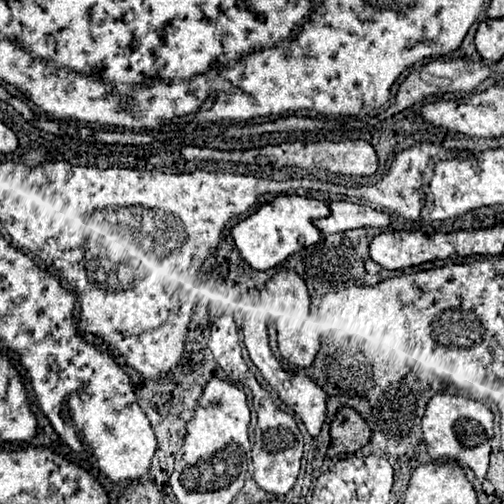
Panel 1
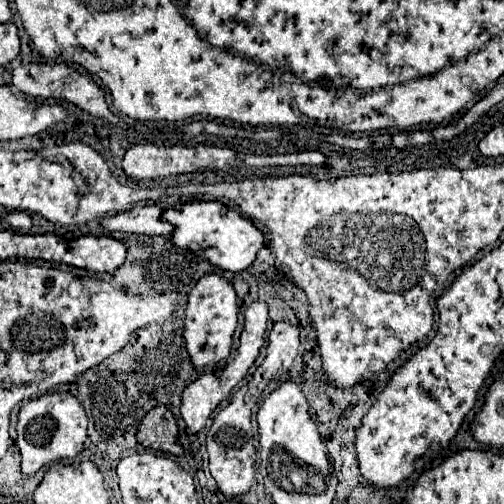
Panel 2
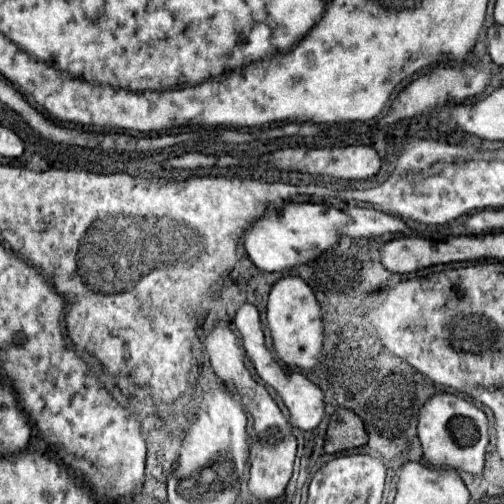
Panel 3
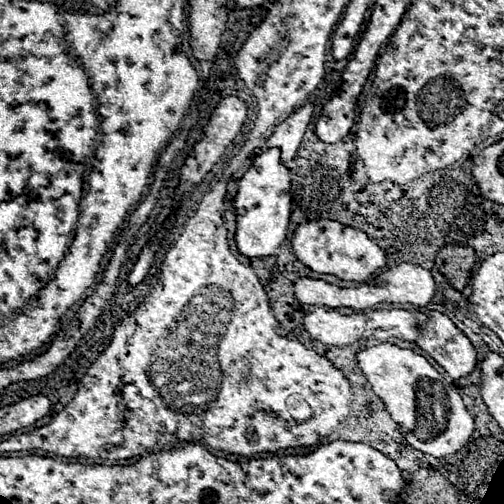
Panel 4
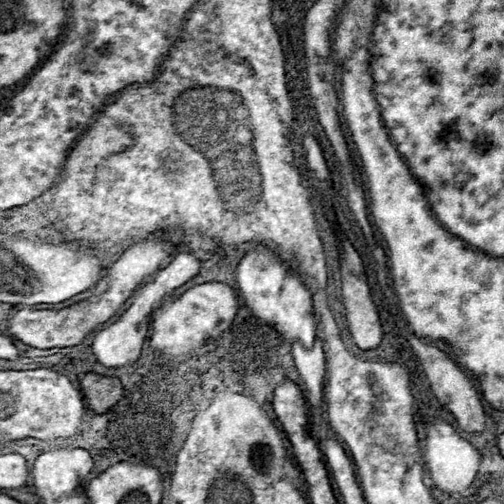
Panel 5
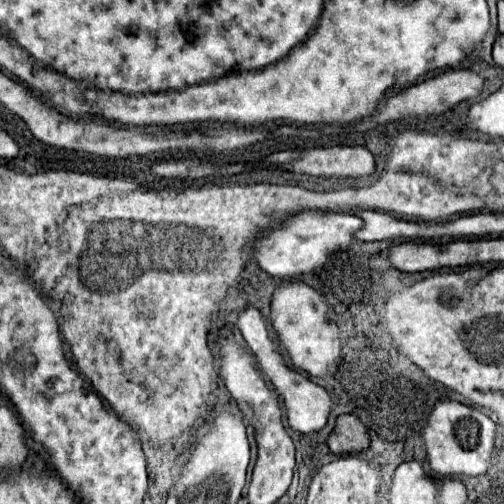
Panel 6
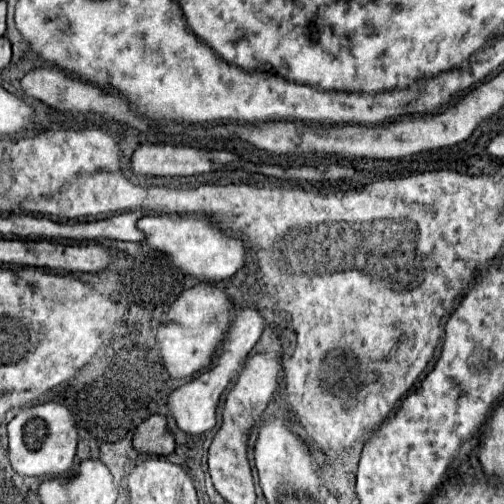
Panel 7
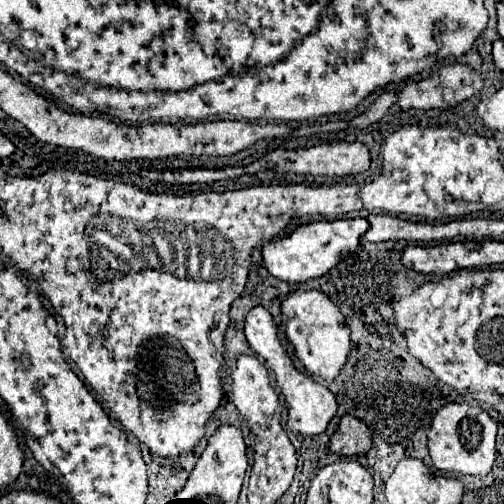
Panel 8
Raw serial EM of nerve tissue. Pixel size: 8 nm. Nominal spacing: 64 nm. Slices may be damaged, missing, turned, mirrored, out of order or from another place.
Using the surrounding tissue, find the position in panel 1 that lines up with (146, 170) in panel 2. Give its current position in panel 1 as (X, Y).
(352, 168)

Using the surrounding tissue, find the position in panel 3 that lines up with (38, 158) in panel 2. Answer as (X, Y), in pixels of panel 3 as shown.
(465, 158)

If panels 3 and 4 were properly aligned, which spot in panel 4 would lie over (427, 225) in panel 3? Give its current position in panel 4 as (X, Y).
(318, 88)

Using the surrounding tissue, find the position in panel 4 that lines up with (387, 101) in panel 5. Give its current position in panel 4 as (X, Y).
(50, 260)

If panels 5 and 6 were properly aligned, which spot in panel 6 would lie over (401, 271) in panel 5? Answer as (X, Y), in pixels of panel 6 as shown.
(309, 113)

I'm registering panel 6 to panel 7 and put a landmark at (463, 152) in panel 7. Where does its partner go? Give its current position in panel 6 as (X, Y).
(40, 152)

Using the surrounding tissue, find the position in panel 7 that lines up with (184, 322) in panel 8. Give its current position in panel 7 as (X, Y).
(319, 322)

